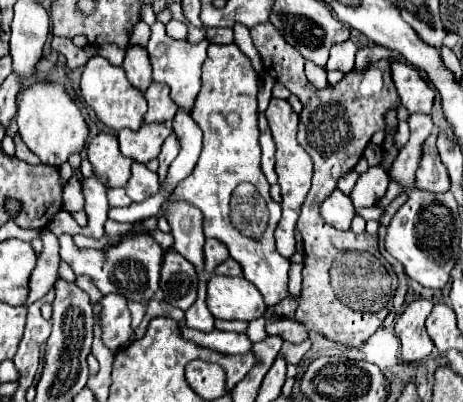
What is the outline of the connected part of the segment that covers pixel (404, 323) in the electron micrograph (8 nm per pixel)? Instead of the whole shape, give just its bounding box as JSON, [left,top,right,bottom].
[395,300,433,362]

